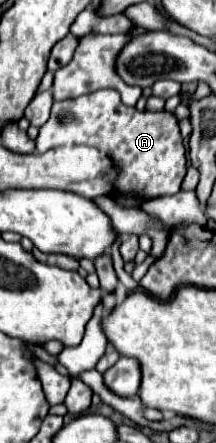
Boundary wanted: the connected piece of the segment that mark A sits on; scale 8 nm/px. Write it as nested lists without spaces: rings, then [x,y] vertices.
[[[100,89],[76,99],[58,101],[52,107],[48,121],[36,137],[36,151],[46,153],[62,145],[90,145],[104,151],[114,167],[118,167],[112,189],[114,197],[126,197],[128,193],[144,199],[174,195],[180,191],[186,175],[186,149],[174,113],[126,107],[114,89]]]

